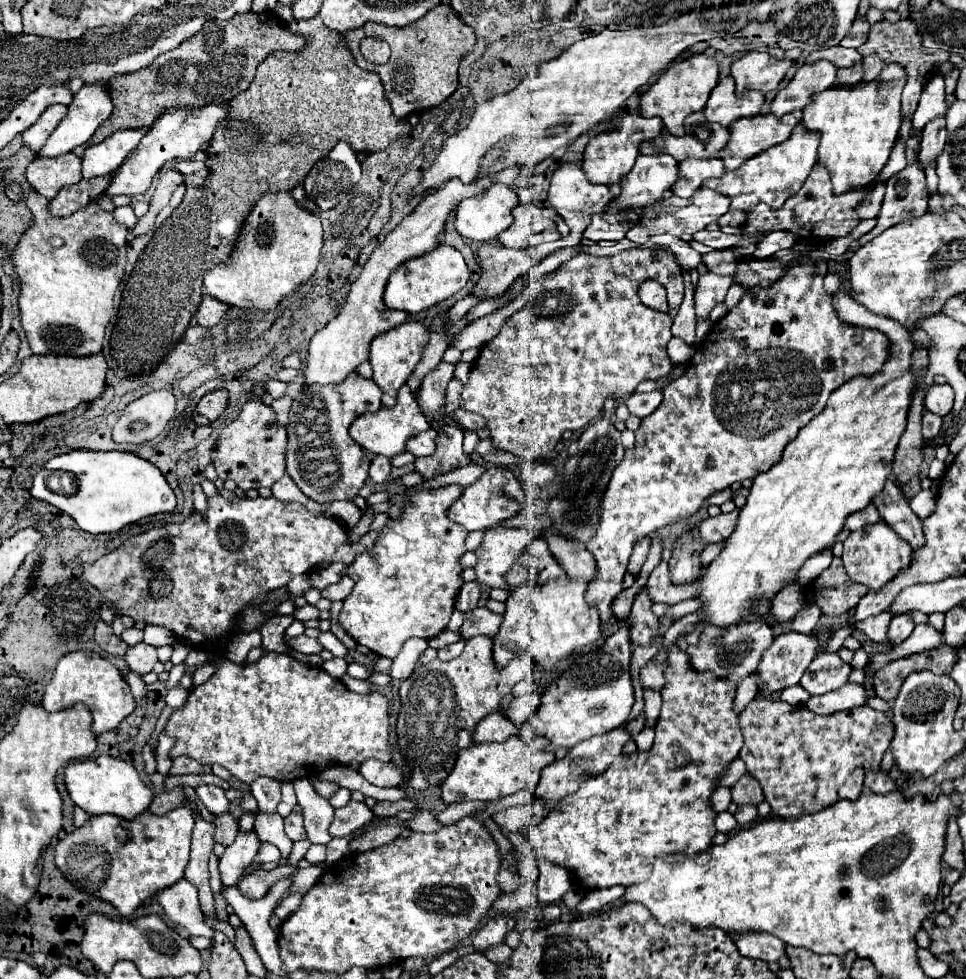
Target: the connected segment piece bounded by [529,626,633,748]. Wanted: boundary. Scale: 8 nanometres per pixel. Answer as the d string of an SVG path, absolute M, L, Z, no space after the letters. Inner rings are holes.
M621 626L603 642L603 646L589 652L575 652L569 658L571 664L565 674L545 690L541 708L529 718L535 734L547 738L555 746L573 748L581 740L623 726L633 706L633 686L629 680L631 646L633 644L629 640L629 628Z

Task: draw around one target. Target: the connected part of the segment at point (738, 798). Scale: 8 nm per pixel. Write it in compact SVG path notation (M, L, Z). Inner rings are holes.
M745 774L733 788L731 788L731 796L733 796L733 802L737 804L759 804L765 800L763 792L759 790L759 782L753 780L753 776Z

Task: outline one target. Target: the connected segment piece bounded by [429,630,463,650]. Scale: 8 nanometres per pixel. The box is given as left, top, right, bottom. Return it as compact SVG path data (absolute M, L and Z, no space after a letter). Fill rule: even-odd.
M443 630L441 634L437 634L435 638L431 638L429 640L429 646L431 648L443 648L443 646L449 646L449 644L453 644L453 642L457 642L457 640L461 640L463 636L459 634L459 632L451 632L451 630Z

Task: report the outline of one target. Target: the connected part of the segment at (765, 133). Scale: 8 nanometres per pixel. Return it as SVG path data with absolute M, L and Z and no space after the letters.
M767 114L767 116L737 120L737 124L729 128L731 130L729 144L717 156L725 160L727 170L735 170L745 160L787 140L795 126L797 126L797 120L793 114L785 114L783 118L775 118Z

